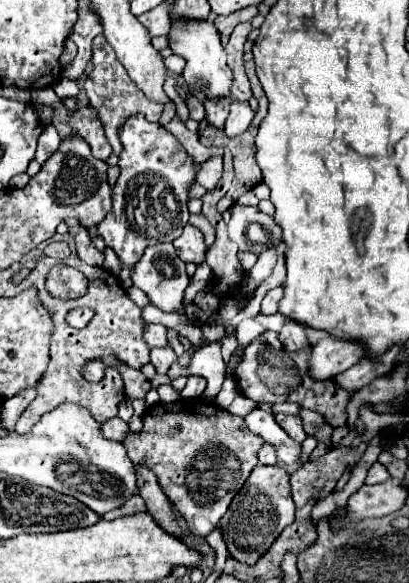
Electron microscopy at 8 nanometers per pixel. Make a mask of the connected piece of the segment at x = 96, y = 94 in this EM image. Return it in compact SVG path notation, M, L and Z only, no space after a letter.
M97 35L93 39L93 65L87 69L89 77L85 79L83 87L87 91L87 99L89 99L89 105L97 111L97 117L101 119L103 127L105 127L105 135L113 147L113 155L119 155L123 149L119 133L121 133L121 127L125 123L125 119L129 115L135 115L135 113L143 113L147 117L147 121L153 121L157 123L157 119L161 117L161 111L163 111L163 105L159 103L153 103L149 101L143 91L131 81L131 77L127 75L125 67L119 63L119 59L115 57L115 51L111 49L111 45L105 41L103 35Z

